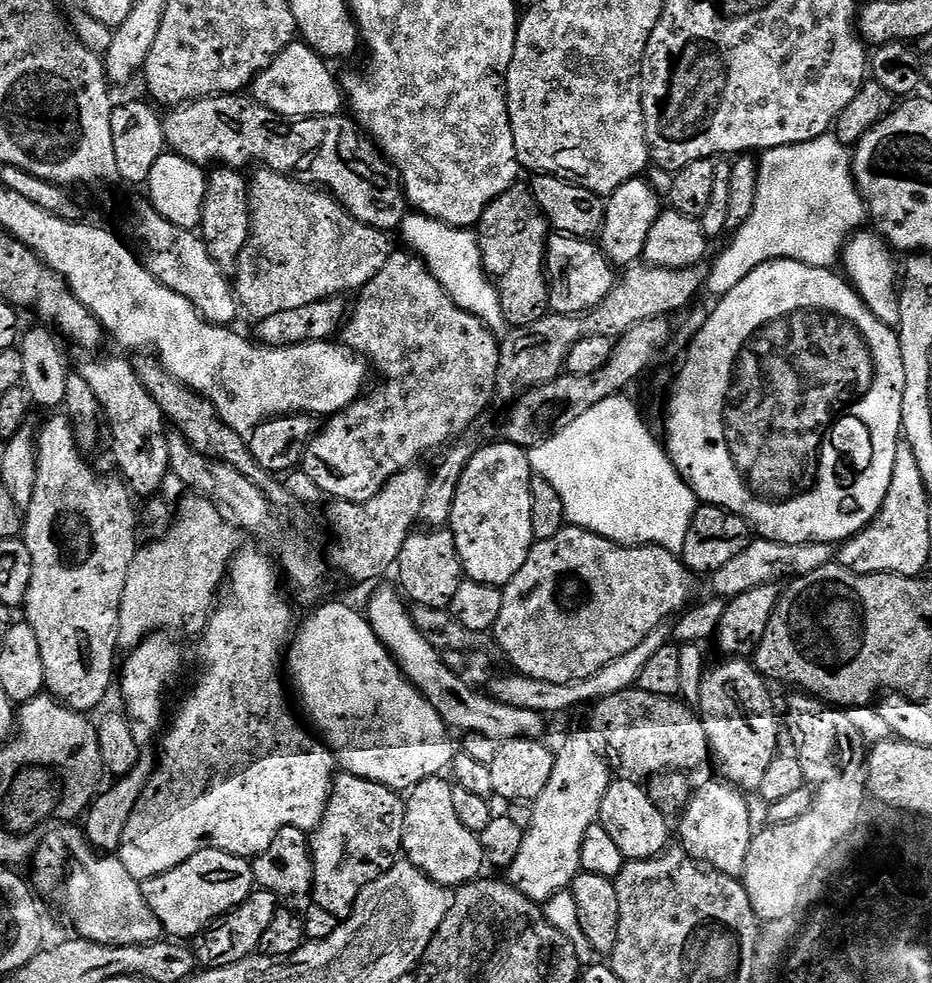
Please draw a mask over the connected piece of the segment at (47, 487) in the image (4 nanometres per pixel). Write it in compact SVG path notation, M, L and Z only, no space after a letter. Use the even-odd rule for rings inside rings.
M61 420L50 421L35 437L34 498L26 509L22 533L24 545L30 550L32 577L22 613L38 637L45 689L68 708L88 714L105 698L111 684L113 687L112 671L118 668L118 610L122 606L122 590L126 590L126 574L138 547L136 508L132 505L133 493L123 479L95 476L68 449L70 436L64 433L66 424Z

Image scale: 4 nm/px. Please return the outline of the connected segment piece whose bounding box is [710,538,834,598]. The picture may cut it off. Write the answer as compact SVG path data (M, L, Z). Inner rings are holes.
M754 538L737 554L731 562L726 562L722 570L711 573L712 588L717 597L731 598L738 594L746 594L746 590L754 590L754 586L766 586L780 582L783 576L795 578L805 576L819 568L833 563L834 548L831 544L779 544L773 540Z

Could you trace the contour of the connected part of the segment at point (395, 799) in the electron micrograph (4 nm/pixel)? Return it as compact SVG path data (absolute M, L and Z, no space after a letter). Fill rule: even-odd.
M341 771L332 777L332 792L322 814L322 822L311 833L311 855L313 860L313 886L310 900L315 907L326 910L338 918L346 918L356 905L357 898L382 873L391 870L397 863L404 846L404 806L406 800L401 793L361 776L352 776Z

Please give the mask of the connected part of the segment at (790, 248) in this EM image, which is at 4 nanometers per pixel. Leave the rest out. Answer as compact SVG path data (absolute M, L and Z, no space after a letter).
M824 133L810 142L791 144L788 147L767 148L761 153L757 161L757 168L759 170L759 176L758 182L756 183L754 210L751 211L750 218L746 220L743 226L733 233L734 238L715 258L711 268L709 266L705 275L705 289L707 292L709 291L714 294L713 297L716 298L724 296L730 290L734 290L735 286L738 286L738 283L742 282L742 279L746 278L747 274L752 273L758 266L770 260L796 260L802 262L804 265L814 266L815 268L833 269L841 259L848 237L863 225L861 224L863 220L866 220L864 200L861 198L860 192L857 190L856 181L852 176L851 151L833 133Z

